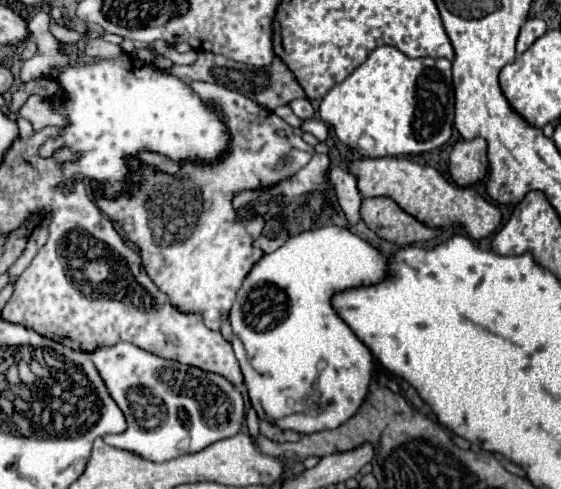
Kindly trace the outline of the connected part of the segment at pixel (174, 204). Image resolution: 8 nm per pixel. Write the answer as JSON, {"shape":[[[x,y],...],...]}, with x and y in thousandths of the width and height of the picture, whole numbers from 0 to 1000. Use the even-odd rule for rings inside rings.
{"shape":[[[360,164],[339,168],[339,180],[346,180],[346,188],[353,188],[367,213],[389,213],[389,221],[396,221],[396,237],[403,237],[403,262],[410,262],[410,311],[403,311],[403,327],[389,327],[381,344],[360,344],[360,335],[321,335],[314,360],[250,327],[232,327],[232,335],[239,335],[239,352],[246,352],[246,360],[239,360],[239,368],[246,368],[246,384],[239,384],[232,401],[210,401],[210,409],[182,409],[182,401],[168,401],[164,393],[164,409],[196,450],[210,454],[228,487],[250,507],[257,532],[253,540],[264,564],[289,597],[299,601],[303,618],[324,638],[357,638],[364,646],[364,663],[374,675],[392,675],[396,646],[406,646],[431,573],[471,524],[463,507],[453,507],[453,491],[467,479],[474,454],[424,450],[424,438],[414,421],[417,401],[435,389],[460,389],[474,376],[499,376],[503,368],[513,368],[524,352],[553,331],[560,303],[524,274],[524,262],[510,254],[510,245],[496,241],[488,229],[474,229],[474,221],[460,221],[453,204],[431,196],[428,188],[410,188],[406,180],[389,180],[389,172],[367,172]],[[510,315],[520,323],[517,335],[503,339],[499,352],[488,348],[496,327]]]}

